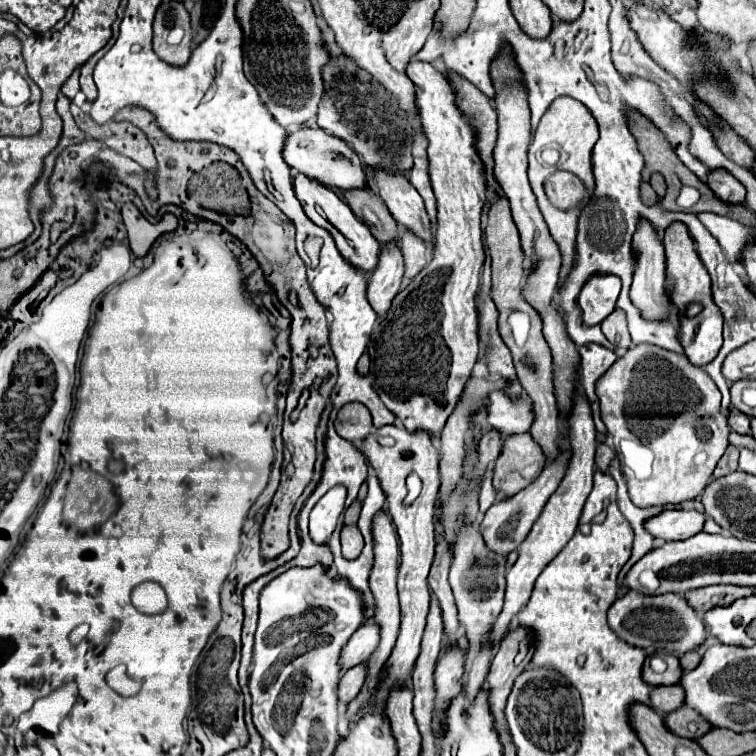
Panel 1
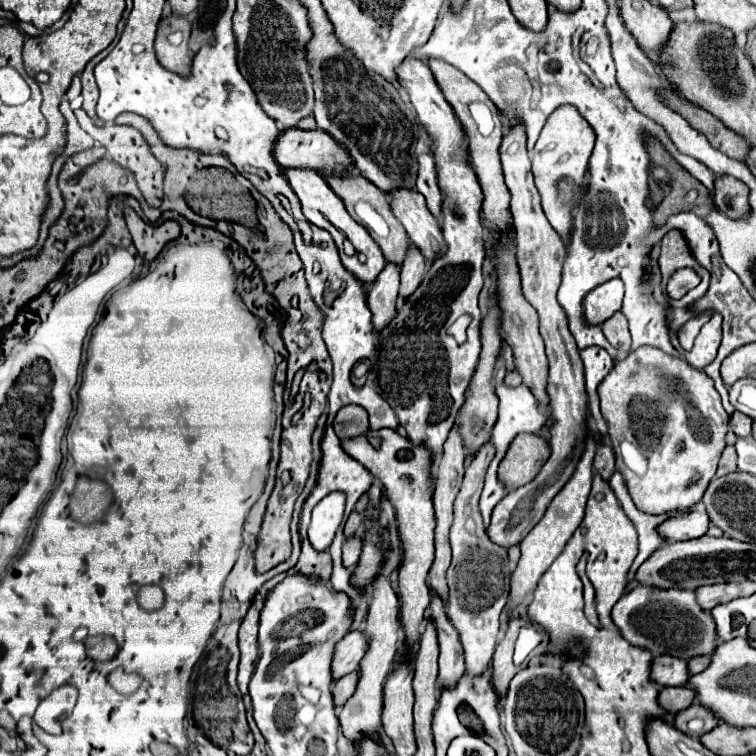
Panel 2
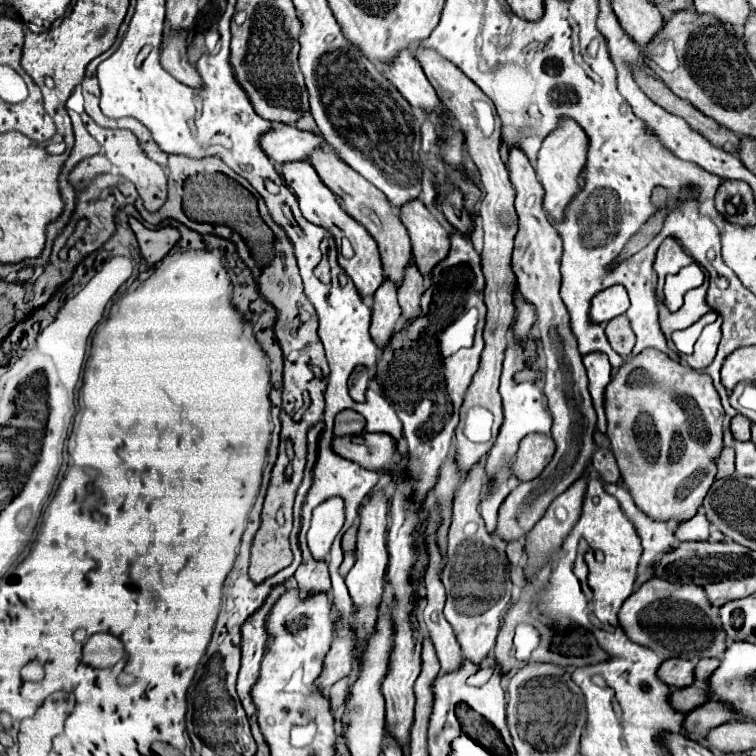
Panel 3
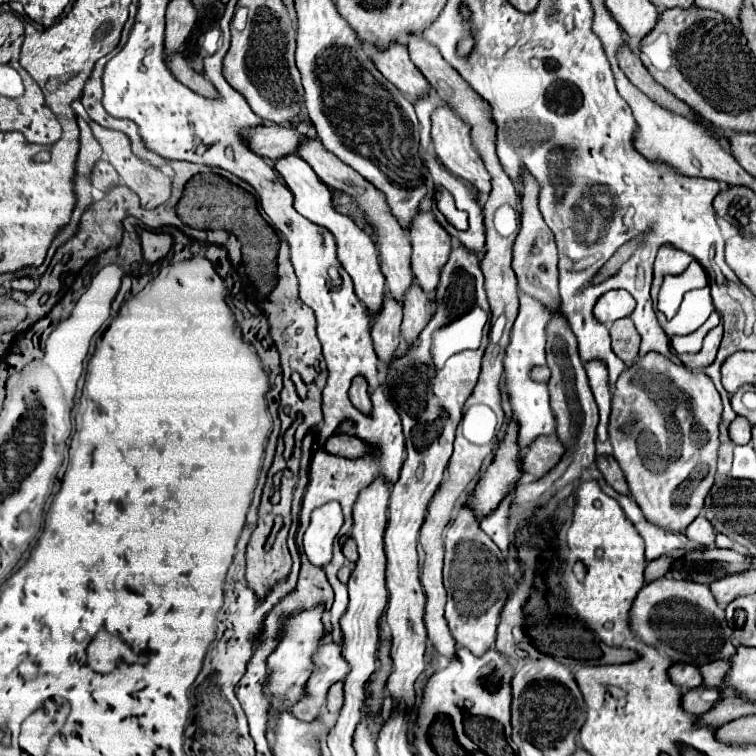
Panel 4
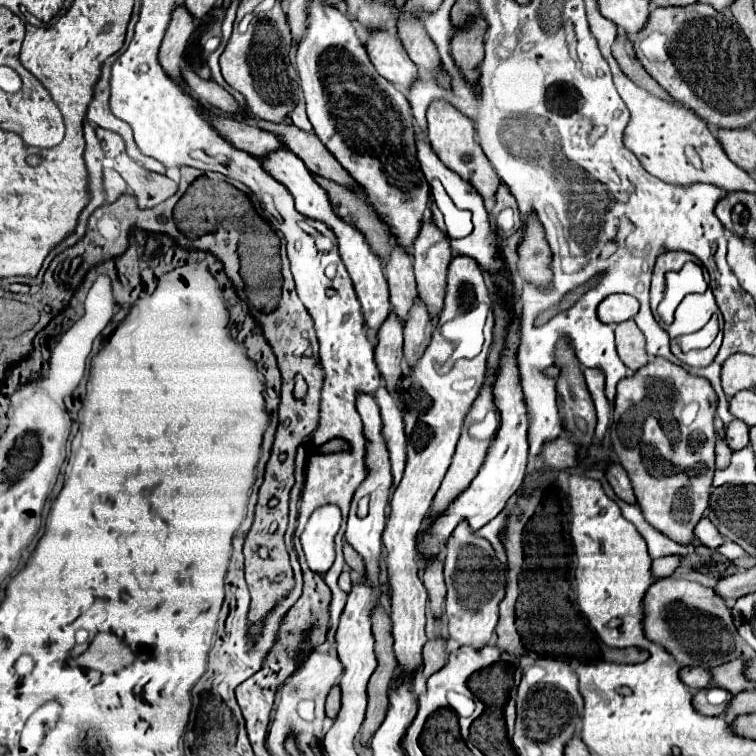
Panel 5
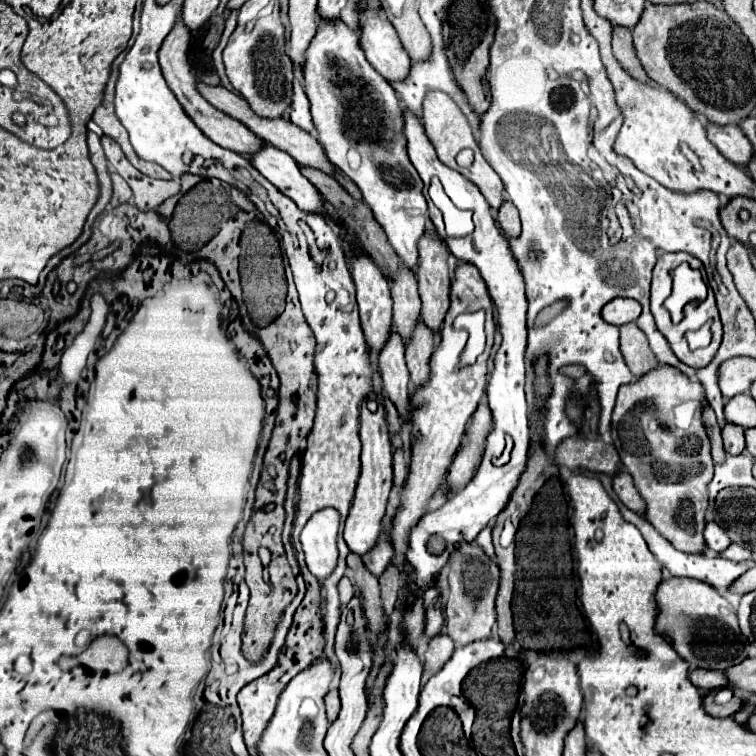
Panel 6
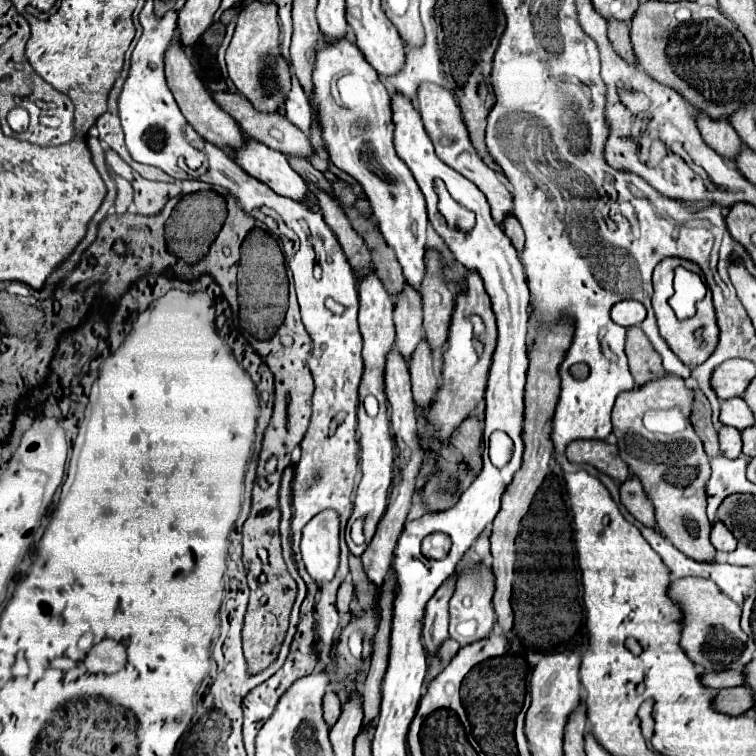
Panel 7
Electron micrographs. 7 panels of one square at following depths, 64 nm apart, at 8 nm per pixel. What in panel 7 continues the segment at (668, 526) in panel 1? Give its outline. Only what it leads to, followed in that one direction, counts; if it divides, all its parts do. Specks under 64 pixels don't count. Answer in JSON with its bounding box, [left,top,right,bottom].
[710,522,736,552]

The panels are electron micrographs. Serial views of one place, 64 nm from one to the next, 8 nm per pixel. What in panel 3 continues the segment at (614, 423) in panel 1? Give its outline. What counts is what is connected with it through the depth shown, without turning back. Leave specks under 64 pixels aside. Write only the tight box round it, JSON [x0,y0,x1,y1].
[604,348,724,520]

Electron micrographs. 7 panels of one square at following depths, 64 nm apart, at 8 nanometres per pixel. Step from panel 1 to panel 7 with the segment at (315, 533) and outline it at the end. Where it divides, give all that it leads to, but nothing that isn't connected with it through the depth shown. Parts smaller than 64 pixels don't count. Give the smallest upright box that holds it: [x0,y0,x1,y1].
[302,510,338,582]

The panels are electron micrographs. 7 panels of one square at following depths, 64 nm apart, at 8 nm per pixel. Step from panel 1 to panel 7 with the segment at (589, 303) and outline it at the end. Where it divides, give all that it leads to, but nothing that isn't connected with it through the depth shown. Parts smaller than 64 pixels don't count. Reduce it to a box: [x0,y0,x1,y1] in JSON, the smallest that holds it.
[610,300,646,328]

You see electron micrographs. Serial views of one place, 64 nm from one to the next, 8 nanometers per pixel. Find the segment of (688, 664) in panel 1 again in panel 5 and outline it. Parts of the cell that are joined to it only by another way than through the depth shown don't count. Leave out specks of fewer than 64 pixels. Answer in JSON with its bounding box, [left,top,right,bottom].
[710,660,754,694]

